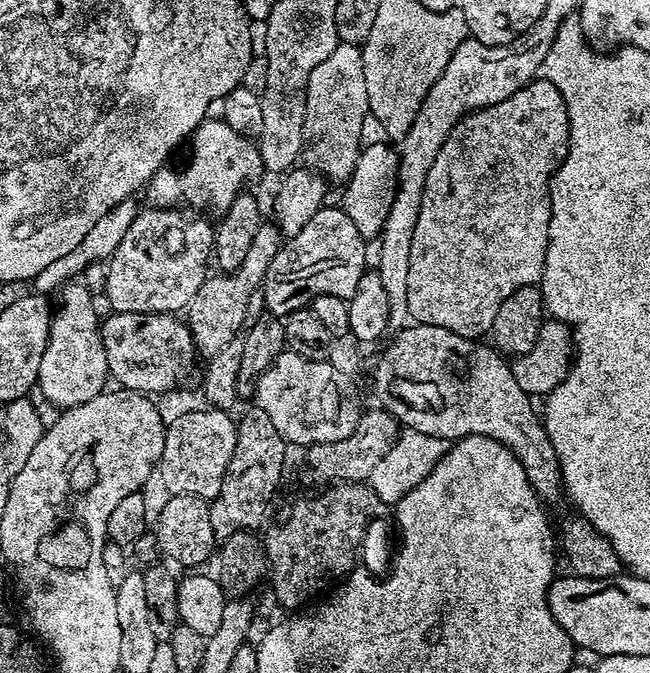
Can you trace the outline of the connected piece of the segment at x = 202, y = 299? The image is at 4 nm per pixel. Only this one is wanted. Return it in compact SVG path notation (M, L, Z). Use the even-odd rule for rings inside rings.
M261 223L258 234L254 234L254 242L250 245L250 251L246 254L242 266L238 266L233 272L209 275L198 290L198 294L194 294L194 298L188 303L186 323L196 340L196 349L201 357L216 356L223 347L228 347L230 342L237 340L245 331L246 325L249 323L248 311L252 308L252 299L255 296L257 299L266 270L270 266L270 262L274 262L274 258L282 246L281 229L275 223L272 224Z

